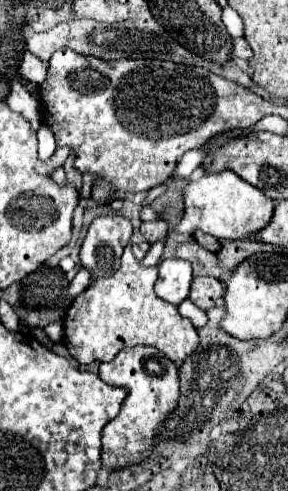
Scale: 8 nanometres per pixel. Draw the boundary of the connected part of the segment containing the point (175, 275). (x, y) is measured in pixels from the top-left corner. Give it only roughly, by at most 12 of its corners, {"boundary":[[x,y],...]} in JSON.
{"boundary":[[163,259],[155,293],[179,305],[191,287],[191,263]]}

